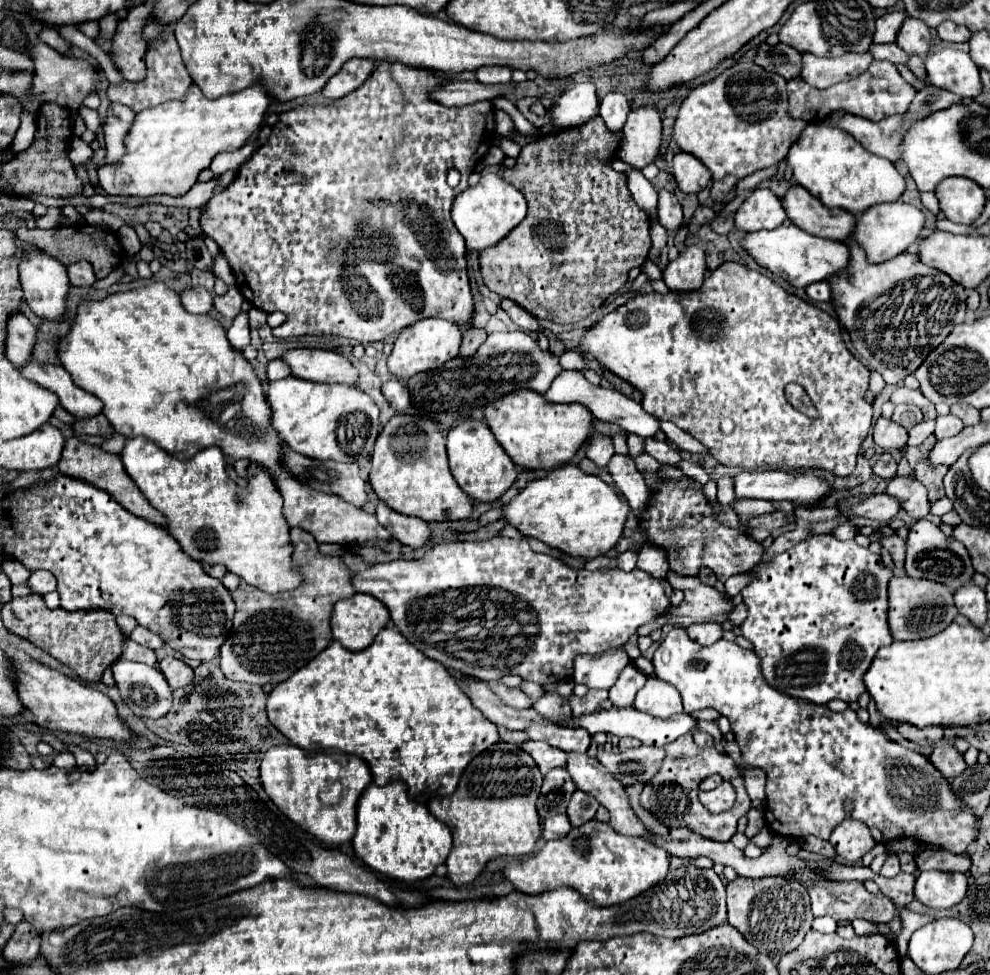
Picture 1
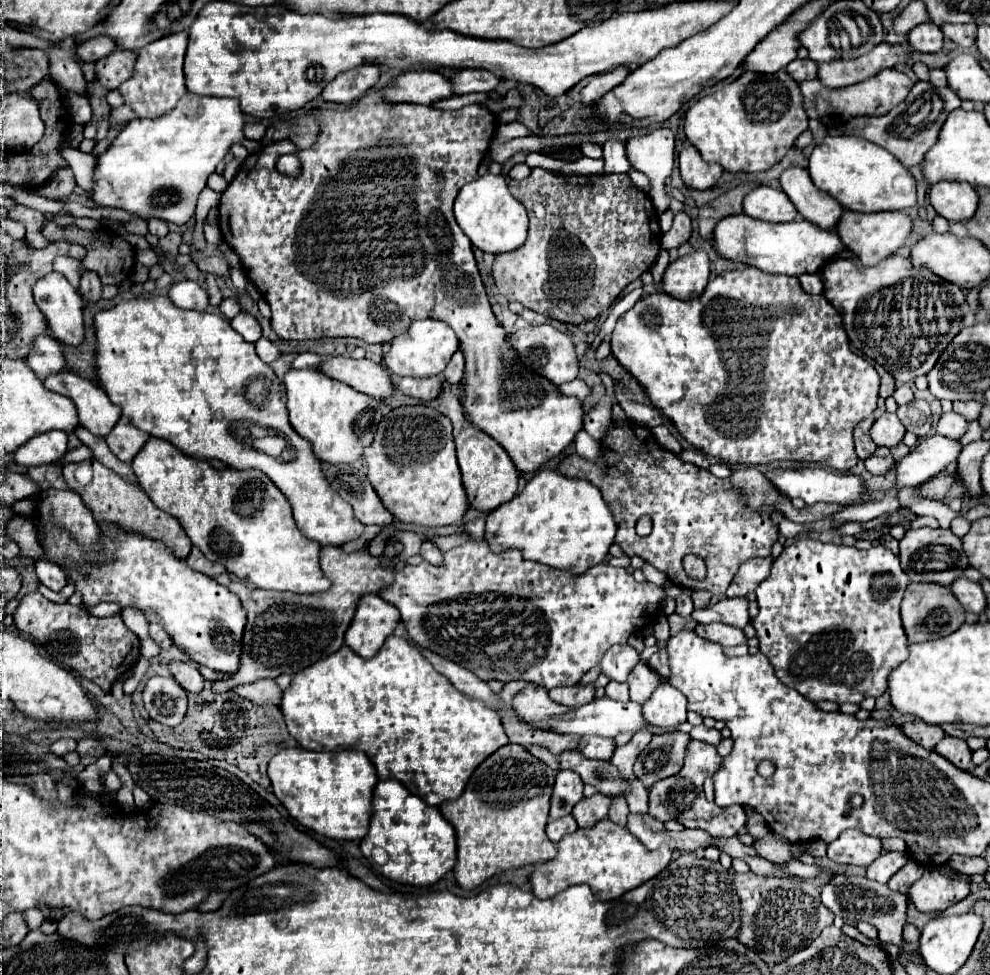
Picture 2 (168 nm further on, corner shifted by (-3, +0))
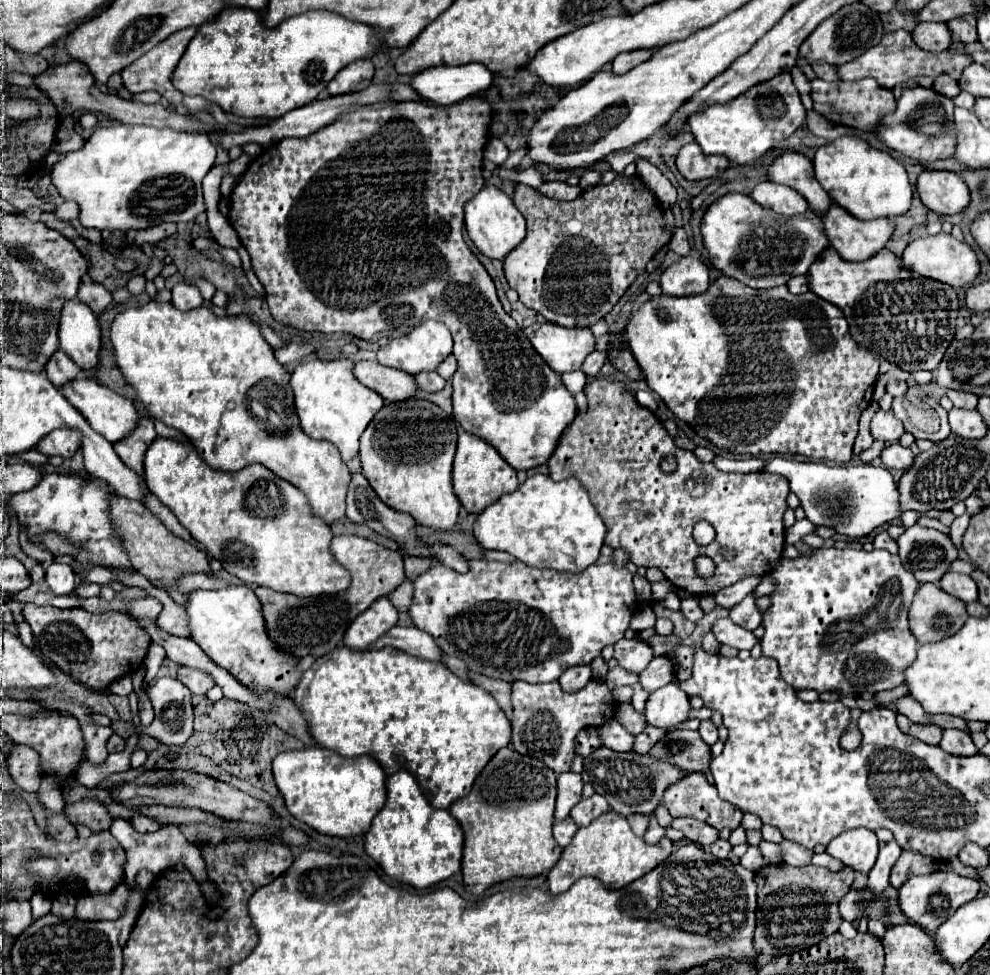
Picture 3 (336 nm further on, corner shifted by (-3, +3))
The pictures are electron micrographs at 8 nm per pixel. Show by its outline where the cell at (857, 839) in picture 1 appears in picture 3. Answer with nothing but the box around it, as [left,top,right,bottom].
[827,828,879,874]

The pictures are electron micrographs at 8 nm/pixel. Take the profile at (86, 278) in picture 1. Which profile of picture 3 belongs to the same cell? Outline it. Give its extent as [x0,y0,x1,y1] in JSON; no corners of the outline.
[77,278,111,314]

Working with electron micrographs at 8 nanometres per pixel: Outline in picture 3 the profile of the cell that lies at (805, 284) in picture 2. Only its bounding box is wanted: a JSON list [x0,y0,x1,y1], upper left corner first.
[787,276,809,294]

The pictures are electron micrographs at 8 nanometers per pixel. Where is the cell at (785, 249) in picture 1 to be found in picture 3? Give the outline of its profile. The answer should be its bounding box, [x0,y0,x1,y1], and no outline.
[701,194,829,290]

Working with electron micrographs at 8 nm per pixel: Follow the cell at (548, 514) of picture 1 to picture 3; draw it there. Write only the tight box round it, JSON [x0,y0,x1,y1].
[475,474,607,572]

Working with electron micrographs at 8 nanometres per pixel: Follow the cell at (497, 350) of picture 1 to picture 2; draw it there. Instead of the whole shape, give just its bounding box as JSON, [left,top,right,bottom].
[511,325,579,385]

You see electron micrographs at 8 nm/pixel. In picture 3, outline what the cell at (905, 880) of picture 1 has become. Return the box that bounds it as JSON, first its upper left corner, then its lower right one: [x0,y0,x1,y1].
[891,852,937,888]

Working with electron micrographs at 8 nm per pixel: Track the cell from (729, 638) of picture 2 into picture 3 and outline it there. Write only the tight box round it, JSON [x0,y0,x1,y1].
[713,618,757,650]

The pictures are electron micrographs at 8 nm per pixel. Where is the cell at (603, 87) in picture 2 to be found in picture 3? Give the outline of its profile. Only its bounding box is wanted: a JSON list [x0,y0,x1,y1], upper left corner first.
[613,50,653,74]

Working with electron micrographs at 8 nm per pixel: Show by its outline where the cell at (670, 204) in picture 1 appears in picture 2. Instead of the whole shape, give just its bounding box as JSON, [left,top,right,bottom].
[661,211,691,249]

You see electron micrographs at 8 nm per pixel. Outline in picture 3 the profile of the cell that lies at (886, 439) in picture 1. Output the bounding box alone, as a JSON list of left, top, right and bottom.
[871,410,903,442]

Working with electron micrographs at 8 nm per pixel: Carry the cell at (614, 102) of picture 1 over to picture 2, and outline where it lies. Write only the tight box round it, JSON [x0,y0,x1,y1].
[603,139,631,173]

